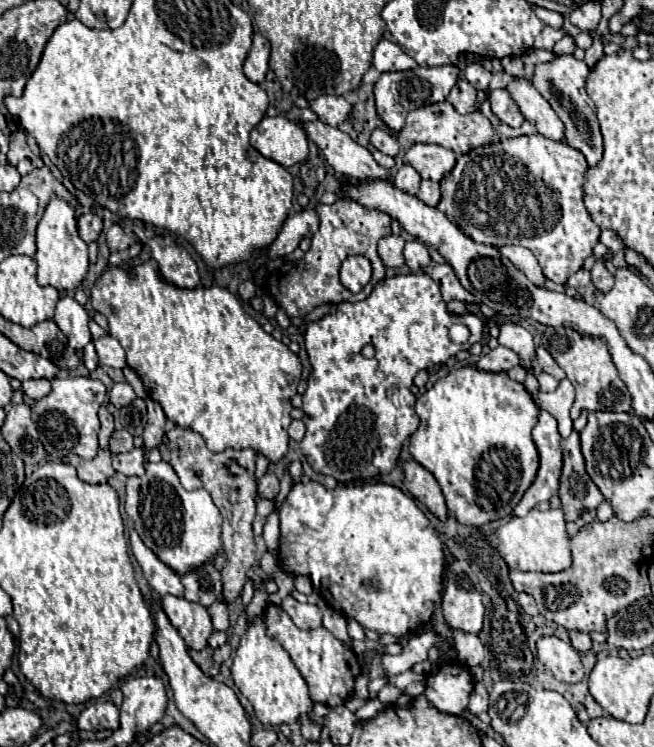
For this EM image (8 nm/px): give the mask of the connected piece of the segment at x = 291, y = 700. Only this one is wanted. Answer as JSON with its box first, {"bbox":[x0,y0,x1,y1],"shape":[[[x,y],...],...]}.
{"bbox":[230,617,314,727],"shape":[[[258,617],[254,625],[246,629],[236,649],[230,673],[236,687],[254,705],[254,713],[262,721],[262,725],[270,725],[270,727],[278,727],[284,723],[290,725],[300,717],[312,713],[314,703],[308,697],[306,681],[302,679],[300,671],[292,663],[290,655],[284,651],[284,647],[276,639],[266,637],[262,617]]]}

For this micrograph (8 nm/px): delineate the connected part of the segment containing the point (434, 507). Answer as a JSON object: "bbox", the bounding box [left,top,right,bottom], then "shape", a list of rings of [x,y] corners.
{"bbox":[402,459,448,521],"shape":[[[414,459],[406,461],[402,469],[404,469],[404,485],[408,493],[414,495],[420,503],[424,503],[440,521],[444,521],[448,517],[448,509],[442,489],[434,479],[434,475]]]}

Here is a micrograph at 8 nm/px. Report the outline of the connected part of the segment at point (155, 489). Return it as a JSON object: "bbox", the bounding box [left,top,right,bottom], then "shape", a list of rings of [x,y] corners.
{"bbox":[126,463,222,575],"shape":[[[148,463],[144,477],[128,477],[126,513],[134,519],[134,527],[144,545],[178,575],[204,565],[222,547],[222,515],[212,503],[212,497],[204,489],[186,491],[170,463]]]}

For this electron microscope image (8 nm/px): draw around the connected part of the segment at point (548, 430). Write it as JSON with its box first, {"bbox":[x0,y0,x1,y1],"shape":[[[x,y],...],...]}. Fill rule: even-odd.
{"bbox":[512,411,564,517],"shape":[[[540,411],[532,437],[540,453],[540,469],[534,483],[524,493],[522,501],[514,507],[512,517],[524,517],[534,505],[538,505],[540,501],[548,501],[552,495],[558,493],[564,453],[560,433],[556,429],[556,419],[548,411]]]}

